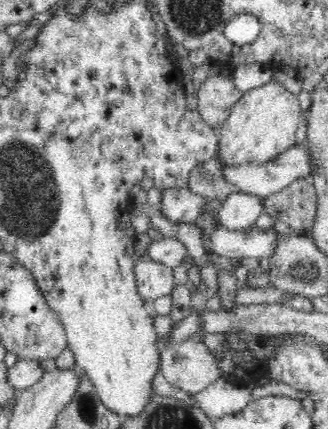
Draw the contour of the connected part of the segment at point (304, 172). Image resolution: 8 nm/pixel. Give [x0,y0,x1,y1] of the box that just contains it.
[217,143,310,199]

